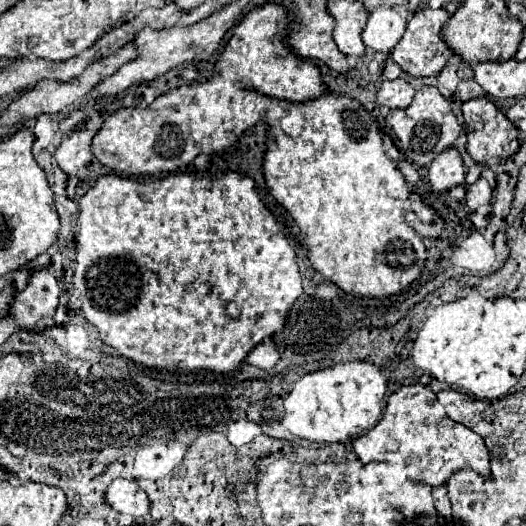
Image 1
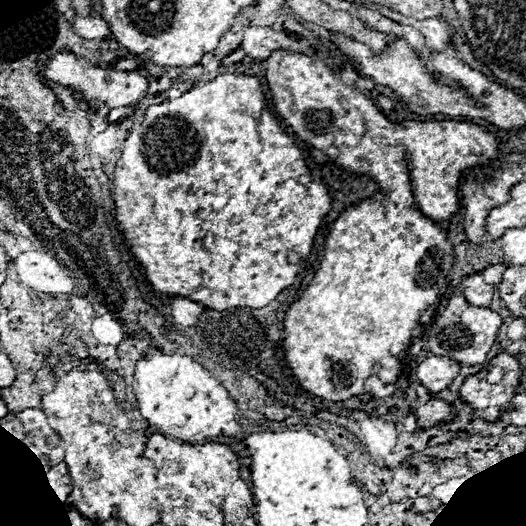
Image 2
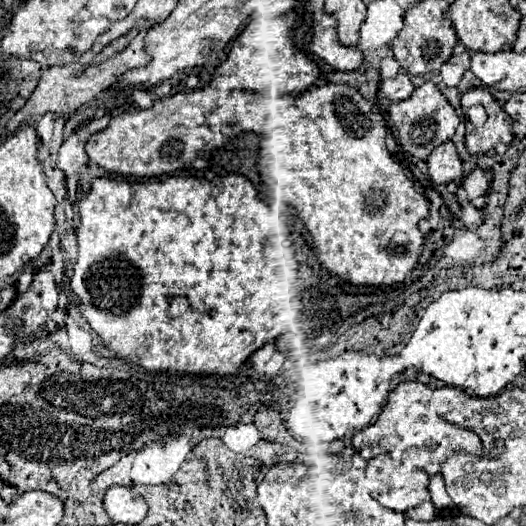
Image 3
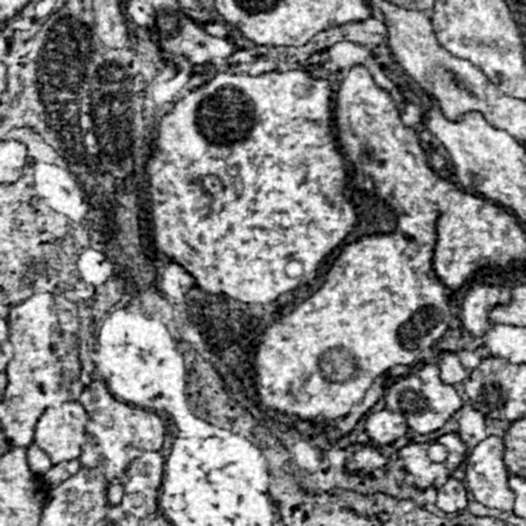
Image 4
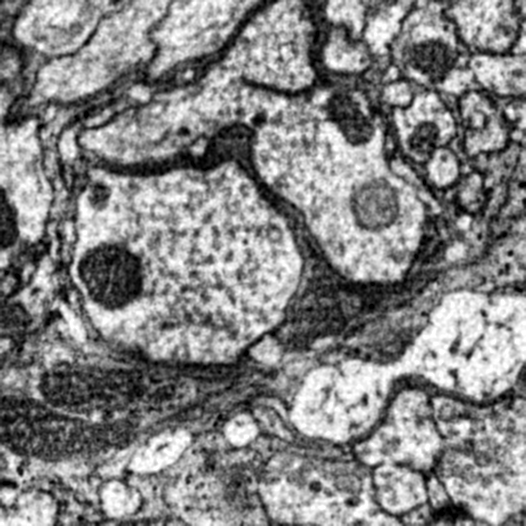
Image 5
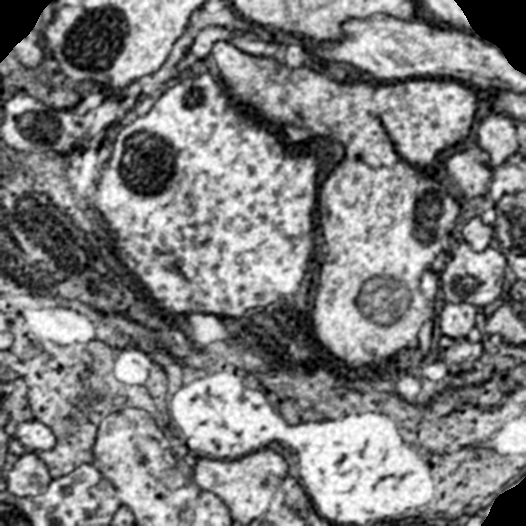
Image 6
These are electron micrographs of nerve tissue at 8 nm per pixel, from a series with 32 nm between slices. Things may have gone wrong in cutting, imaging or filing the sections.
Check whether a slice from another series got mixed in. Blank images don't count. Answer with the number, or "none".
none

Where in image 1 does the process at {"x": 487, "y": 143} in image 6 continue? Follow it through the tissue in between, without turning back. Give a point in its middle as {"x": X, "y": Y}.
{"x": 351, "y": 17}

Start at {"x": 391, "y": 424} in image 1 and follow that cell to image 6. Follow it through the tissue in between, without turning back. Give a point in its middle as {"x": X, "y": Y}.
{"x": 249, "y": 485}

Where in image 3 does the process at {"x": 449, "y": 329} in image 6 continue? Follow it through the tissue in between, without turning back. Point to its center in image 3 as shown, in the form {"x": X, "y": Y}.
{"x": 445, "y": 165}

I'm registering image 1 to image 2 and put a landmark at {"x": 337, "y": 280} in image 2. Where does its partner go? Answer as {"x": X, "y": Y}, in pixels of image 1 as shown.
{"x": 316, "y": 208}

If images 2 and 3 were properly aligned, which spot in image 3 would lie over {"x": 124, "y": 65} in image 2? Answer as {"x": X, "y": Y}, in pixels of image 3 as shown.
{"x": 23, "y": 287}

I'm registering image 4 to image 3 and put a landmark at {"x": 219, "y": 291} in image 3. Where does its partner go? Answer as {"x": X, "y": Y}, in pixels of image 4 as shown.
{"x": 234, "y": 222}

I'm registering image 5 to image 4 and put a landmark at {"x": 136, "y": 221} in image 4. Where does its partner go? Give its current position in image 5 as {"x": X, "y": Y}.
{"x": 201, "y": 382}

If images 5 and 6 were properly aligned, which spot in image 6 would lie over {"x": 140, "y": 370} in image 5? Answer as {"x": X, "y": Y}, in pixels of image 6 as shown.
{"x": 100, "y": 254}

